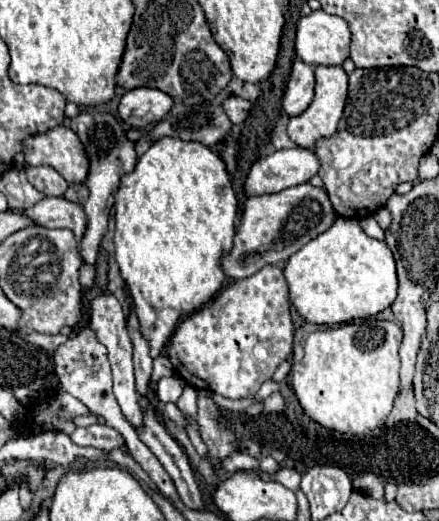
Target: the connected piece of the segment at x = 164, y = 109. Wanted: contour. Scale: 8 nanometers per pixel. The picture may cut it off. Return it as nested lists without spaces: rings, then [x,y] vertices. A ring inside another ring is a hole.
[[[133,88],[123,94],[119,114],[129,126],[145,126],[161,120],[173,106],[173,98],[157,88]]]

